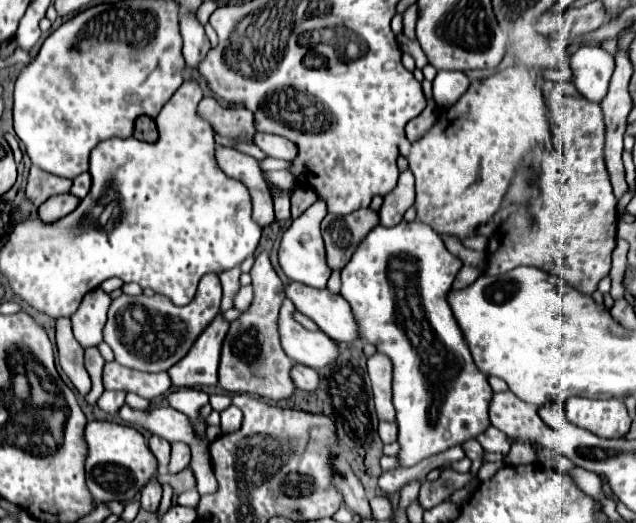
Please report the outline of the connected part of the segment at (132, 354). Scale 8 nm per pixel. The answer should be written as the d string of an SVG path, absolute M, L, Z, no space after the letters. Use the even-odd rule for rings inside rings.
M205 275L199 283L197 297L185 307L173 305L163 295L153 297L121 295L113 299L109 307L109 319L103 329L105 343L113 349L115 361L123 367L147 373L167 371L171 365L175 365L179 359L187 355L195 339L217 315L219 305L221 305L221 283L217 275Z

